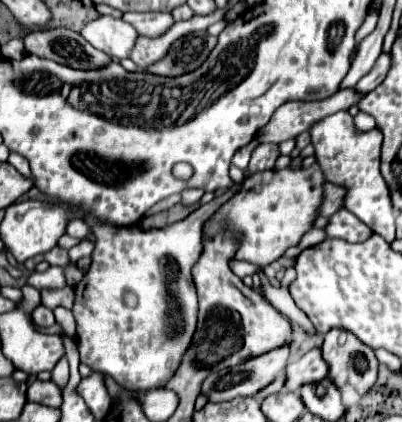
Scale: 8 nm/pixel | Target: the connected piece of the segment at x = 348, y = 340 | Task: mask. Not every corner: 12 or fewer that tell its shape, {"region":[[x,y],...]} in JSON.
{"region":[[344,329],[326,333],[328,379],[366,395],[374,351]]}

